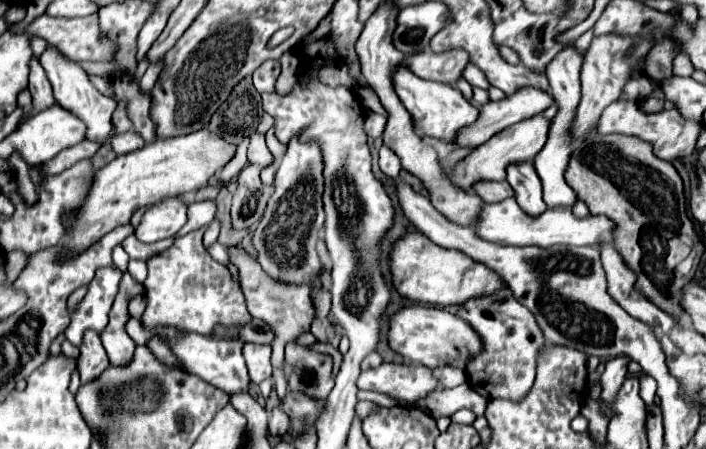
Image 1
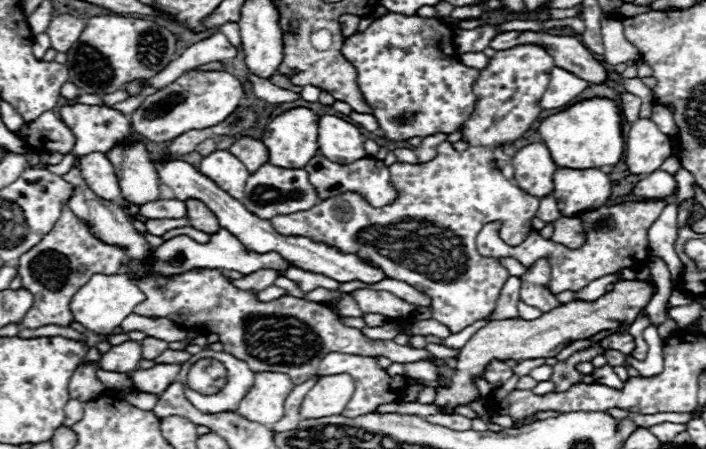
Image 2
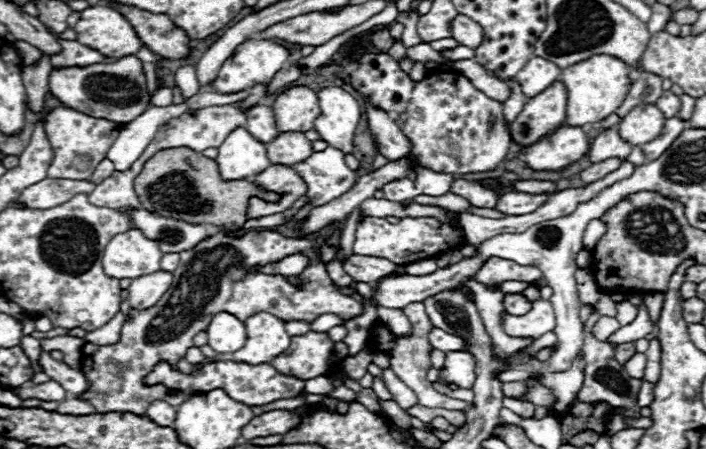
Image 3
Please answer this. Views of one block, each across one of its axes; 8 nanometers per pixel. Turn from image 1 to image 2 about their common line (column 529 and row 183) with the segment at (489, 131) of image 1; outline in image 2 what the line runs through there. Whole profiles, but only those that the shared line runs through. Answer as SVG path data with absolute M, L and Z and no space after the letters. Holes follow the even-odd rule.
M94 152L88 156L82 156L82 160L78 162L80 172L86 180L86 184L100 196L100 198L108 198L108 200L118 200L122 198L120 186L118 186L118 178L114 172L112 162L108 160L106 154Z

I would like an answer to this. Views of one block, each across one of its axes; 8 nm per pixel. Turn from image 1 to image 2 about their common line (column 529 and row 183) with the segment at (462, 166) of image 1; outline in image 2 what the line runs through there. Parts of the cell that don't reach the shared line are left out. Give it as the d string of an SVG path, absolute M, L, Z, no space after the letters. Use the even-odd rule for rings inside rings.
M142 142L118 146L108 158L116 170L122 198L138 206L160 200L160 178Z

